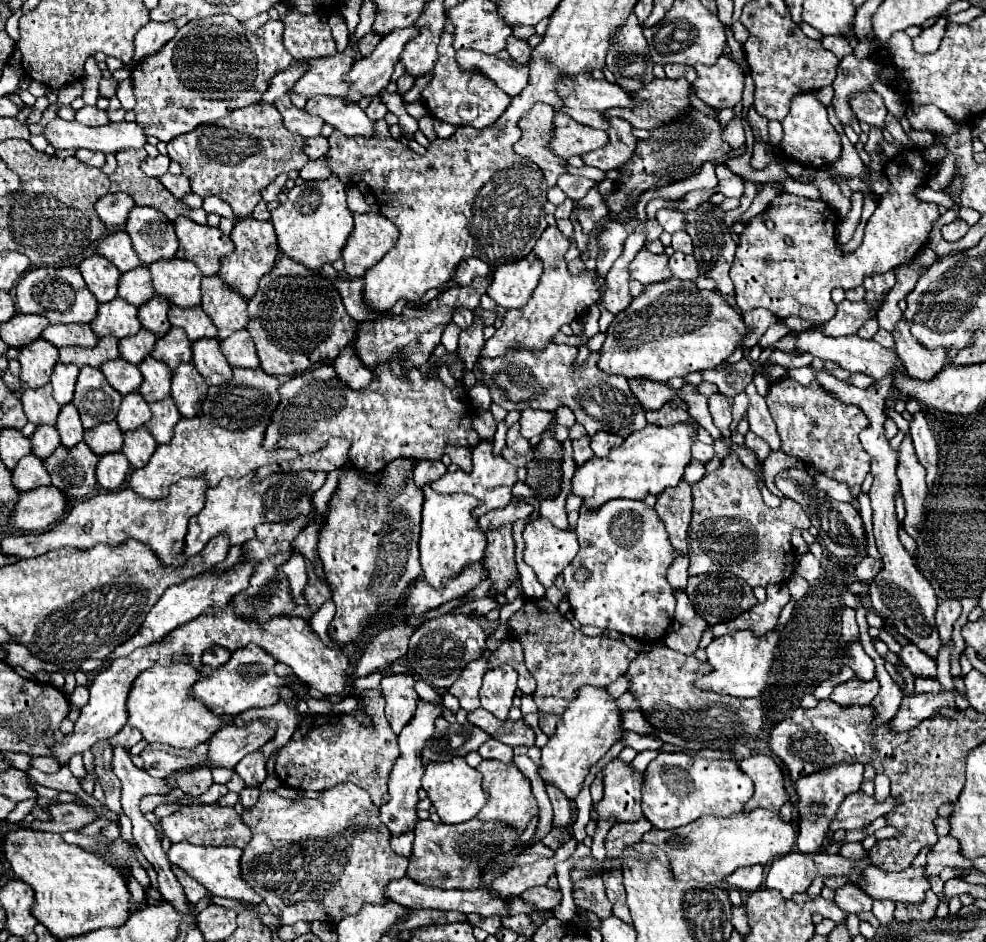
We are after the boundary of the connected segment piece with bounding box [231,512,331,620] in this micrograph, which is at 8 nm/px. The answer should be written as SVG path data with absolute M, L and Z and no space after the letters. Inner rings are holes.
M313 512L309 518L305 516L299 516L297 520L289 522L289 524L259 524L255 528L255 538L249 540L249 544L243 544L243 550L245 550L245 560L257 560L257 570L253 572L251 576L251 584L249 588L245 588L243 592L239 592L231 602L235 606L235 612L241 614L243 618L249 618L249 620L269 620L271 616L279 616L279 614L293 614L293 616L301 616L301 618L309 618L311 614L315 614L321 604L325 600L331 598L329 594L329 588L325 582L321 582L315 574L313 574L313 564L307 560L307 568L309 568L309 586L305 588L305 598L307 598L307 606L297 606L289 594L289 582L287 582L287 576L279 570L281 564L285 564L285 560L289 560L289 556L293 554L293 546L291 542L295 540L295 536L311 522L313 518Z

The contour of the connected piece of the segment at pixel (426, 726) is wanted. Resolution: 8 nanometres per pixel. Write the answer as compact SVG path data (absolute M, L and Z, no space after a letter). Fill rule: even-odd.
M419 700L417 706L417 714L415 718L403 728L403 732L399 734L399 748L401 748L401 756L397 758L393 770L391 770L391 778L388 780L389 802L385 806L381 806L381 820L385 822L385 826L393 832L393 834L405 834L405 832L413 832L417 826L417 790L421 788L421 774L425 772L421 766L421 748L425 746L425 742L433 736L435 730L435 718L441 716L441 706L437 704L429 704L425 700Z

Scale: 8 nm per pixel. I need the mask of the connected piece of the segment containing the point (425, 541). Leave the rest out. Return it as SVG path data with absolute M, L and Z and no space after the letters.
M429 484L423 486L423 522L421 522L421 566L425 580L433 588L443 588L443 578L457 576L467 562L477 562L483 558L485 534L481 532L473 508L477 508L477 498L469 494L437 494Z

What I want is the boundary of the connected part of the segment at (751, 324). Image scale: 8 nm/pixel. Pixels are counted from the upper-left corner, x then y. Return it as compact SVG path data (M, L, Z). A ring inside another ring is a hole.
M757 308L748 313L742 313L742 317L749 330L751 330L745 337L743 346L744 357L747 357L752 346L758 343L761 336L778 319L772 312L764 308Z

